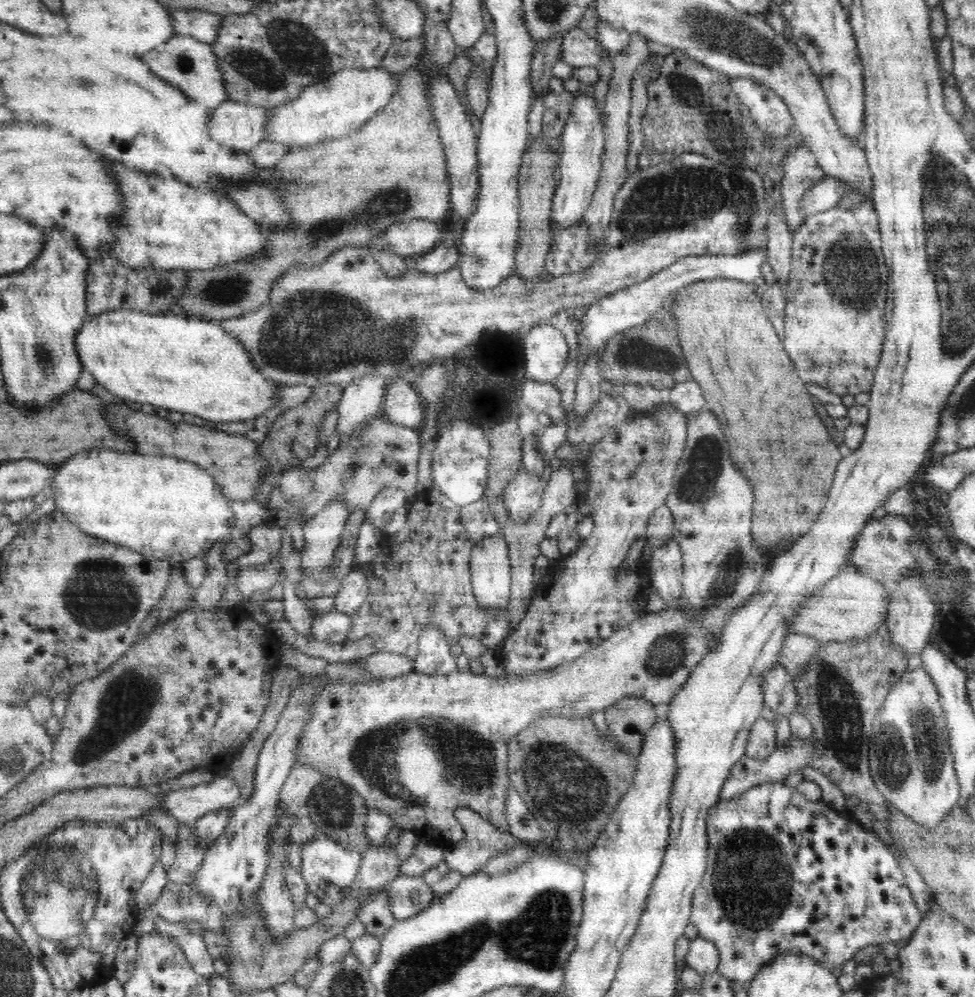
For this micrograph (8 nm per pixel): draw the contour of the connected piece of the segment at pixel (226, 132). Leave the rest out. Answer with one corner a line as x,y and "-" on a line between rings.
225,101
207,122
207,136
233,152
250,152
265,135
265,124
277,108
264,109
234,101

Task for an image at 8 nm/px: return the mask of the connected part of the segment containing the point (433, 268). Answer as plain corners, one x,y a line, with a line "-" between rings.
439,244
417,258
416,268
422,274
442,274
452,267
458,266
461,260
458,245

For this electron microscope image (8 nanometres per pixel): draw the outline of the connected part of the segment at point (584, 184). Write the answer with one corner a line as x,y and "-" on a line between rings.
593,87
590,88
590,94
580,93
576,95
576,100
574,100
574,104
572,104
572,110
562,130
562,151
558,156
559,160
557,162
558,184
552,200
552,232
559,231
560,229
567,229
570,225
577,223
583,218
584,212
586,212
586,209
590,206
600,178
601,157
605,151
605,127
604,121
600,119
601,111
598,109
594,95
591,94
591,89
593,89

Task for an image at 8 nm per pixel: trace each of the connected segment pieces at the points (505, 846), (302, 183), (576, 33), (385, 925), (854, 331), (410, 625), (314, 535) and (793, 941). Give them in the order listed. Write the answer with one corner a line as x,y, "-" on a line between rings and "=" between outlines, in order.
458,808
455,817
463,825
465,839
458,845
445,846
443,860
452,870
457,870
464,877
479,872
490,858
500,854
500,852
510,850
519,841
509,830
497,829
472,809
=
413,67
400,75
397,91
392,95
390,103
380,112
366,120
358,130
350,132
344,138
336,138
330,142
322,142
316,146
306,146
298,150
288,151
275,166
276,179
284,179
286,183
295,184
291,192
284,189
272,189
285,204
291,216
289,229
264,231
266,233
265,257
256,257
249,261
232,263
226,268
212,270
196,270
188,272
188,286
177,298
177,304
190,318
222,322
245,316
258,310
267,300
272,284
294,264
314,266
322,264
328,256
344,246
369,247
371,256
378,261
386,276
402,276
408,268
401,256
385,247
383,234
386,228
398,222
408,220
432,220
442,222
452,215
450,181
445,165
439,126
434,119
431,101
427,96
426,79
420,68
=
579,26
566,33
562,39
562,61
572,65
572,69
594,67
607,56
606,47
602,47
598,40
592,39
=
386,887
370,895
357,910
357,919
365,926
368,934
380,939
397,921
392,913
=
862,202
853,210
831,208
810,215
792,234
792,280
785,291
783,347
805,382
815,382
840,397
869,392
885,341
885,310
889,269
881,249
879,218
873,202
=
433,485
431,488
426,490
419,490
419,494
413,498
412,508
410,508
407,512
407,518
408,519
406,520
406,524
404,524
404,528
398,534
394,536
388,535
383,538
379,560
375,560
374,563
371,564
363,564
353,568
360,570
360,572
364,573
364,576
366,576
366,585
367,588
370,588
370,595
367,595
366,600
364,600
364,604
362,604
360,608
356,608
356,612
354,612
354,614
350,614
352,627
350,629
350,636
348,636
348,640
360,640
360,638
367,638
367,636
370,636
372,637
372,641
376,643
376,647
379,649
379,652
388,652
406,656
414,661
416,656
418,656
418,650
420,650
418,649
419,636
426,627
432,625
432,627
436,627
436,629
440,629
440,631
444,633
446,641
450,644
458,643
459,638
466,635
476,637
490,650
496,649
496,646
502,644
509,635
508,632
510,632
508,610
506,607
494,607
494,609
487,607
486,609
486,607
478,605
478,599
476,599
473,587
471,586
471,570
469,569
472,550
476,547
479,540
498,535
498,533
502,530
502,525
500,525
500,522
496,521
496,519
494,519
494,515
492,515
489,503
486,502
486,500
480,500
466,506
458,506
447,496
444,496
441,492
439,492
437,486
=
342,498
332,499
314,518
304,525
304,550
302,550
301,568
310,576
318,586
333,579
330,566
334,566
334,560
340,546
340,536
344,530
346,521
352,510
=
772,781
748,788
738,798
732,798
725,804
714,804
706,818
706,835
708,835
707,866
700,884
693,892
691,917
689,922
698,929
699,936
711,940
720,953
717,973
728,980
751,981
761,968
764,968
775,956
782,953
806,955
828,970
839,967
847,960
853,959
859,949
869,944
880,945
885,942
909,940
922,922
925,915
911,899
910,889
904,881
904,871
896,861
893,853
870,829
866,829
849,811
838,812
830,804
818,800
807,800
794,787
784,785
783,781

